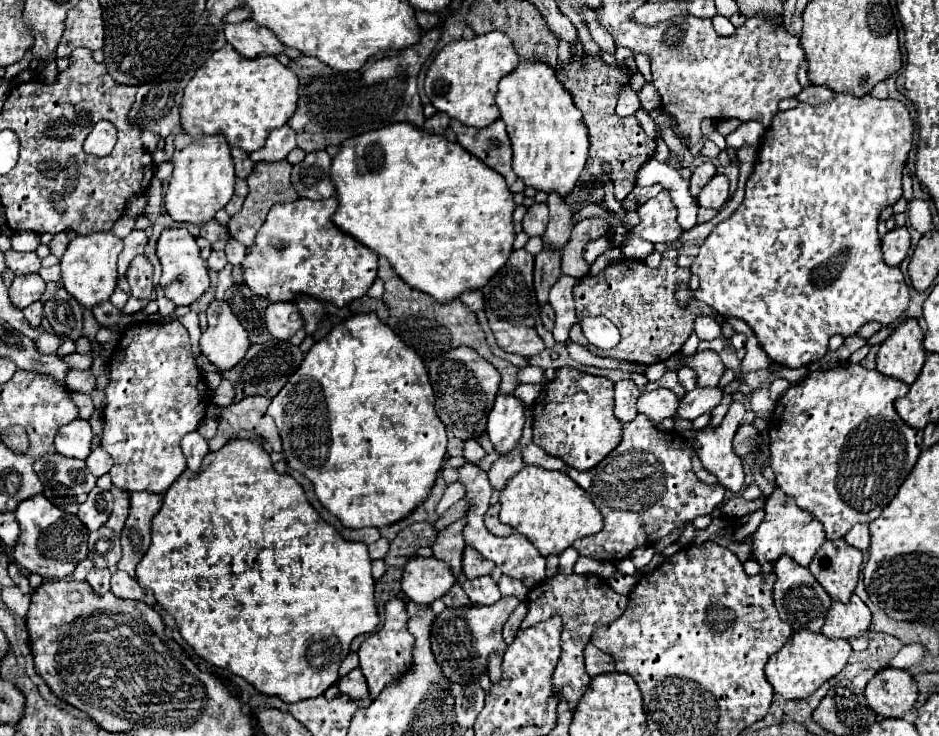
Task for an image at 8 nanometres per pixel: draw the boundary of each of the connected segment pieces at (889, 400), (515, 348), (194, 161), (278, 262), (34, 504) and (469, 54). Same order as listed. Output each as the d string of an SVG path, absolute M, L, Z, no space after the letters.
M847 362L847 364L841 364L839 368L831 368L831 370L825 370L825 372L809 372L805 380L801 380L797 384L791 384L789 390L785 392L785 396L777 402L777 408L775 408L773 420L771 420L771 428L769 428L769 452L771 452L771 468L775 472L775 482L777 482L779 488L783 488L783 492L787 492L787 496L795 498L799 508L807 510L809 514L813 514L823 524L825 536L829 540L843 538L859 522L867 522L867 524L873 522L883 512L883 508L895 498L899 486L905 482L905 478L913 470L913 466L915 466L915 462L917 462L917 458L923 450L923 432L907 426L893 408L893 402L897 398L905 396L907 392L909 392L909 386L901 384L901 380L887 378L877 370L863 368L861 364Z
M513 250L505 266L481 288L485 298L485 314L489 326L495 334L497 346L511 354L535 356L545 350L543 340L535 332L535 318L539 316L539 306L533 292L533 256L523 250Z
M185 132L175 136L173 174L165 192L165 210L175 222L191 222L197 226L215 218L215 212L225 208L235 190L235 170L225 136L189 136Z
M299 198L269 210L255 236L255 244L245 250L245 260L241 264L245 284L253 294L265 298L269 304L293 302L297 296L305 294L339 308L367 294L377 278L377 254L331 222L335 210L335 198L321 202Z
M43 494L25 500L15 510L15 518L21 528L21 536L13 550L13 560L25 572L37 572L45 580L69 580L73 576L75 566L87 558L87 530L77 516L71 516L59 508L55 508Z
M503 32L475 36L473 40L457 40L447 44L433 60L425 78L425 94L439 112L447 112L467 126L485 128L499 118L499 108L495 104L497 84L507 72L513 72L517 64L519 56L509 36Z

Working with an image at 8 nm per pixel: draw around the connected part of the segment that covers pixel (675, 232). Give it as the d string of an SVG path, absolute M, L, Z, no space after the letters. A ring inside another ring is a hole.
M662 190L655 198L641 204L637 208L637 214L641 218L641 224L627 232L627 242L631 236L641 236L643 240L653 244L671 244L683 234L683 228L675 220L677 212L667 190Z

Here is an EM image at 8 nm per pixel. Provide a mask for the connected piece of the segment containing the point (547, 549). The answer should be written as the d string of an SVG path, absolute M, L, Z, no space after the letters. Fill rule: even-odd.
M525 466L501 490L501 522L515 532L525 534L541 556L561 554L577 538L585 538L603 530L603 516L595 508L591 496L579 488L567 474L551 472L539 466Z

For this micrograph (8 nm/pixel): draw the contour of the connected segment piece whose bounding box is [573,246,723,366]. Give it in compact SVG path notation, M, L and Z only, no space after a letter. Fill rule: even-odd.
M671 246L671 258L663 256L659 268L649 268L641 260L625 258L611 262L601 274L591 276L585 274L573 288L575 304L577 304L577 318L583 316L607 316L621 332L621 342L613 350L599 350L593 344L589 344L589 350L597 356L607 358L619 358L627 362L637 364L657 364L667 358L671 358L675 352L681 350L681 346L687 342L687 338L693 334L693 322L695 316L711 316L717 322L723 322L723 316L709 308L707 304L689 304L689 308L679 308L675 302L675 282L677 280L689 280L691 272L687 268L677 266L677 248Z

